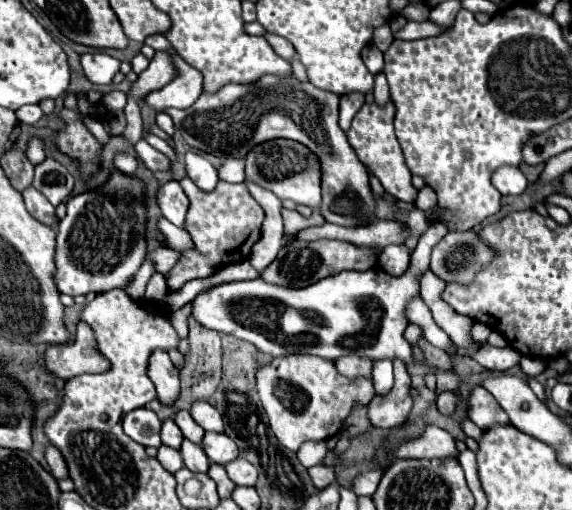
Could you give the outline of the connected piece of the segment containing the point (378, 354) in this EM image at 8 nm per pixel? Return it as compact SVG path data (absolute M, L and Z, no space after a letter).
M430 223L426 233L418 239L418 245L414 249L408 271L402 273L400 277L388 275L384 269L376 267L376 269L368 269L368 271L342 271L342 273L320 279L318 283L314 283L310 287L302 287L302 289L278 287L278 285L266 283L262 279L222 283L222 285L212 287L206 293L200 293L192 301L194 303L192 315L196 317L196 321L200 325L220 331L220 333L228 333L242 341L248 341L248 343L256 345L256 349L260 353L266 353L272 359L304 353L304 355L316 355L316 357L322 357L328 361L336 361L338 357L356 353L356 355L368 357L372 361L400 359L406 365L410 365L416 361L416 357L414 357L412 345L404 339L404 329L408 327L406 307L414 297L418 297L420 273L424 273L428 269L432 249L446 233L448 233L448 227L444 227L444 223Z

